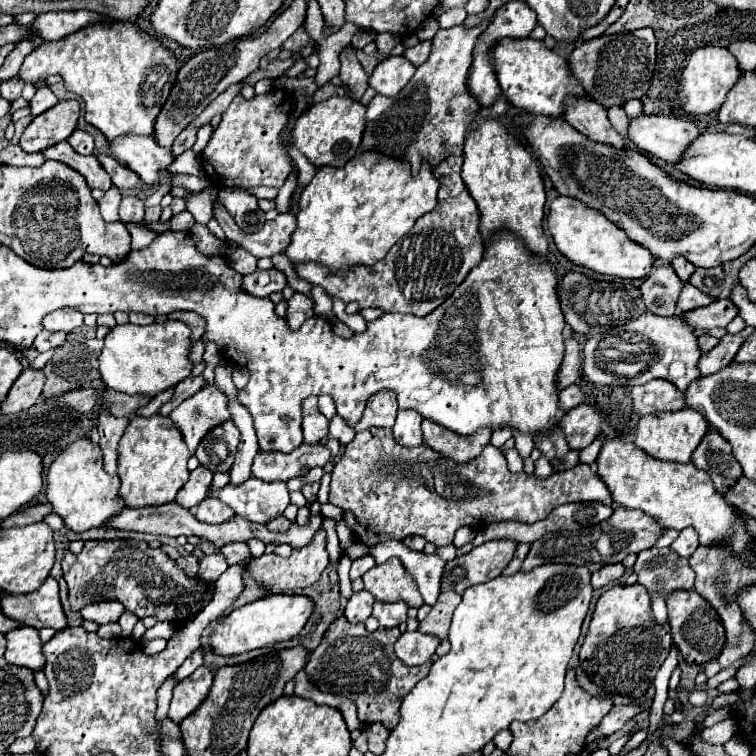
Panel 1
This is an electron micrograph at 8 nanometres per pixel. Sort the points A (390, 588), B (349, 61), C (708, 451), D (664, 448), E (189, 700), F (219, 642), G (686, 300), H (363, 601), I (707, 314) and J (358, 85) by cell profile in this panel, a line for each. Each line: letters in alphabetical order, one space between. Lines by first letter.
A
B J
C
D
E
F
G
H
I

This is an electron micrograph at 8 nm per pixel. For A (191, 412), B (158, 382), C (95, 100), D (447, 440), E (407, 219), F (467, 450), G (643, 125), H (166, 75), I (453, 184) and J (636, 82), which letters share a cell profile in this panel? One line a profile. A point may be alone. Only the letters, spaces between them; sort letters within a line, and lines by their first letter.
A
B
C H
D F
E
G
I
J

